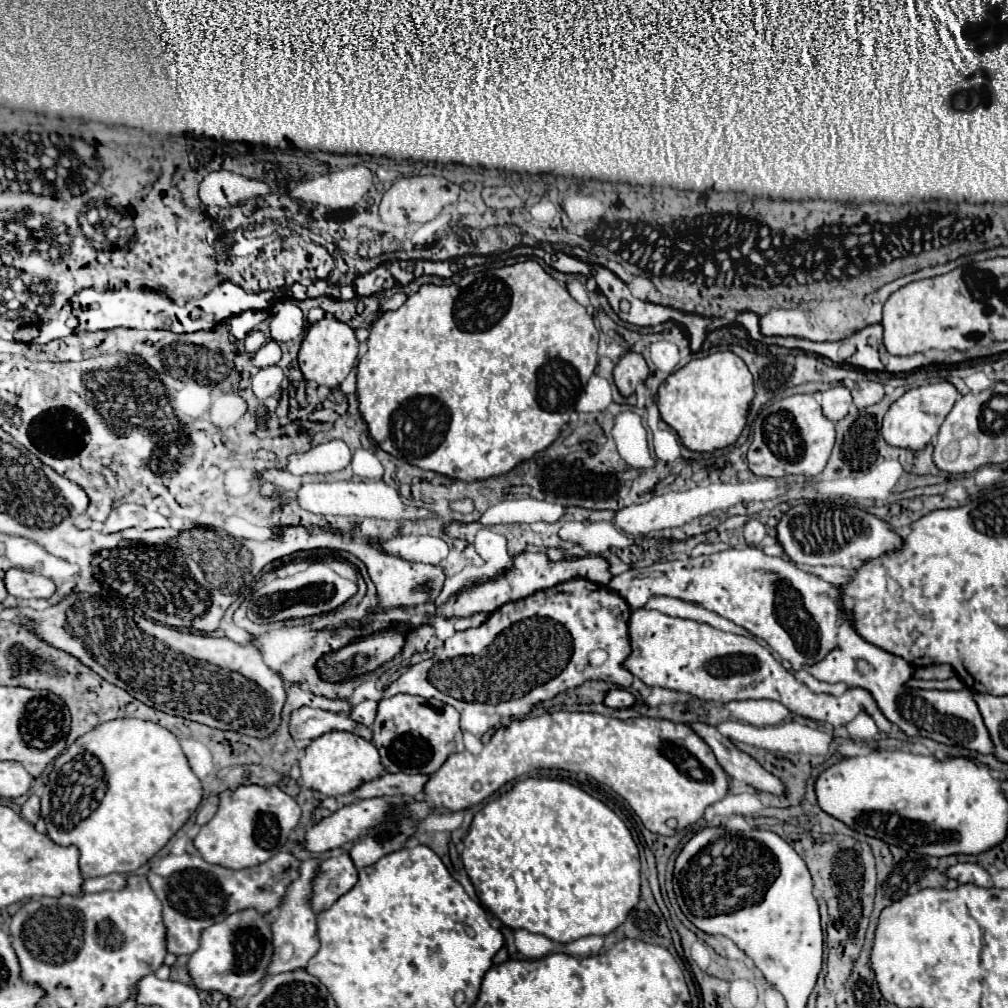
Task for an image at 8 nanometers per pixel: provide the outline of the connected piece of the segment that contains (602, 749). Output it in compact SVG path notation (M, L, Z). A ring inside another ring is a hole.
M551 712L537 718L523 718L513 720L509 726L499 728L491 740L483 746L479 756L473 756L471 752L463 750L459 754L451 754L447 762L427 778L423 788L423 798L393 798L391 810L387 812L385 822L379 828L365 830L363 836L353 844L349 856L355 862L355 868L361 870L379 858L401 850L407 846L407 842L417 834L419 822L427 816L439 816L445 812L457 812L467 810L477 804L481 804L485 798L489 798L493 792L497 792L503 784L509 780L515 780L521 774L527 774L537 768L561 768L569 772L585 772L587 776L595 778L597 782L609 786L619 796L623 796L633 812L641 818L643 826L655 834L673 836L677 830L695 824L705 808L717 800L721 800L727 794L727 774L719 768L711 748L687 726L687 724L673 724L669 720L655 720L655 718L629 718L629 720L617 720L611 716L601 714L587 714L587 712ZM669 820L675 820L675 828L669 826Z

